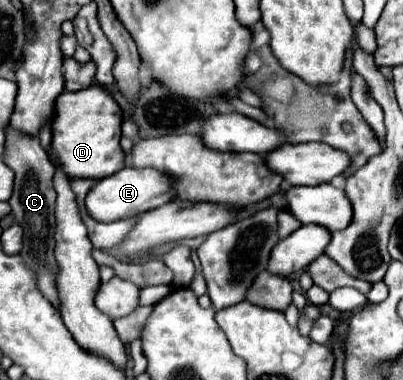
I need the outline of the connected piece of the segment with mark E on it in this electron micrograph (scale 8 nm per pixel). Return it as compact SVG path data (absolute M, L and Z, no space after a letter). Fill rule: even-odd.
M125 166L123 170L103 178L103 180L97 180L93 184L93 188L89 190L89 194L85 198L85 208L87 208L89 216L97 222L115 222L115 220L133 218L145 210L163 206L171 198L173 198L173 188L171 188L171 180L165 174L155 172L153 168L139 170L139 168Z

